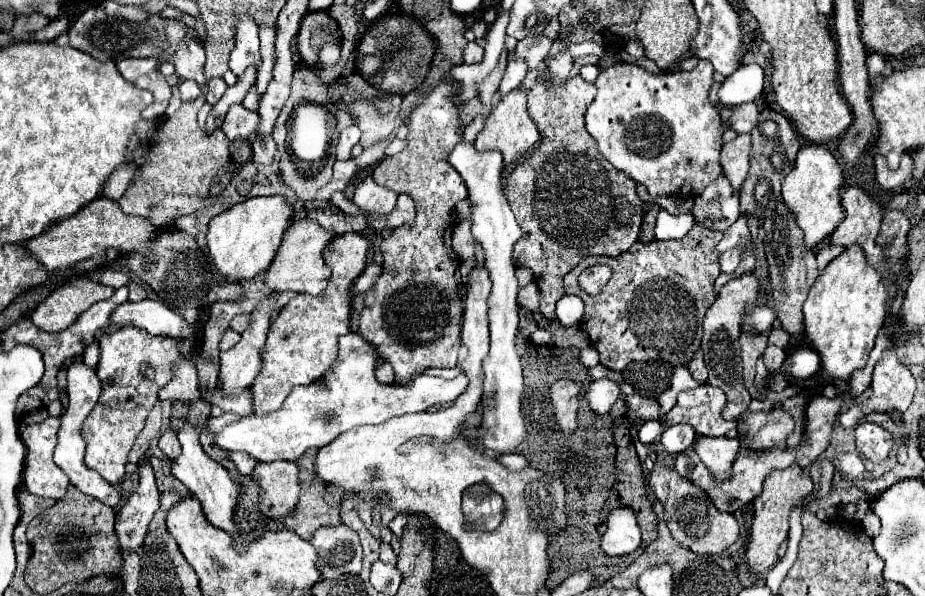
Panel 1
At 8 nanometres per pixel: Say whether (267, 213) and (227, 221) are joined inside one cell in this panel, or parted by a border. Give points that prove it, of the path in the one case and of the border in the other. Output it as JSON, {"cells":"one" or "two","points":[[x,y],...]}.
{"cells":"one","points":[[248,226]]}

